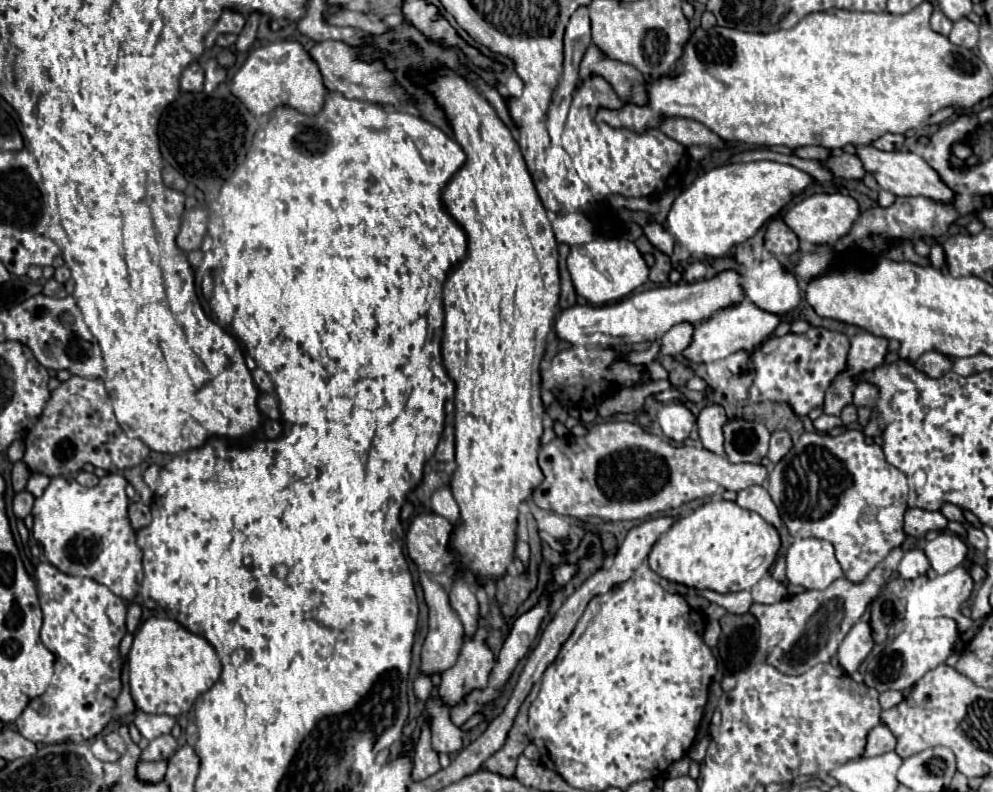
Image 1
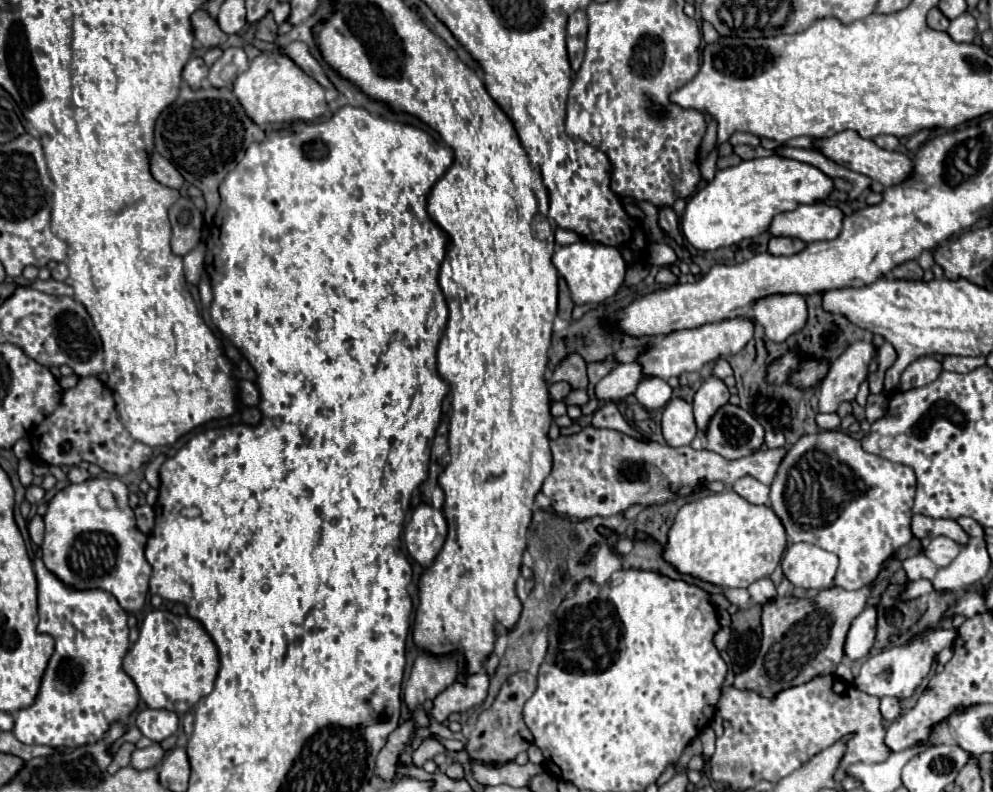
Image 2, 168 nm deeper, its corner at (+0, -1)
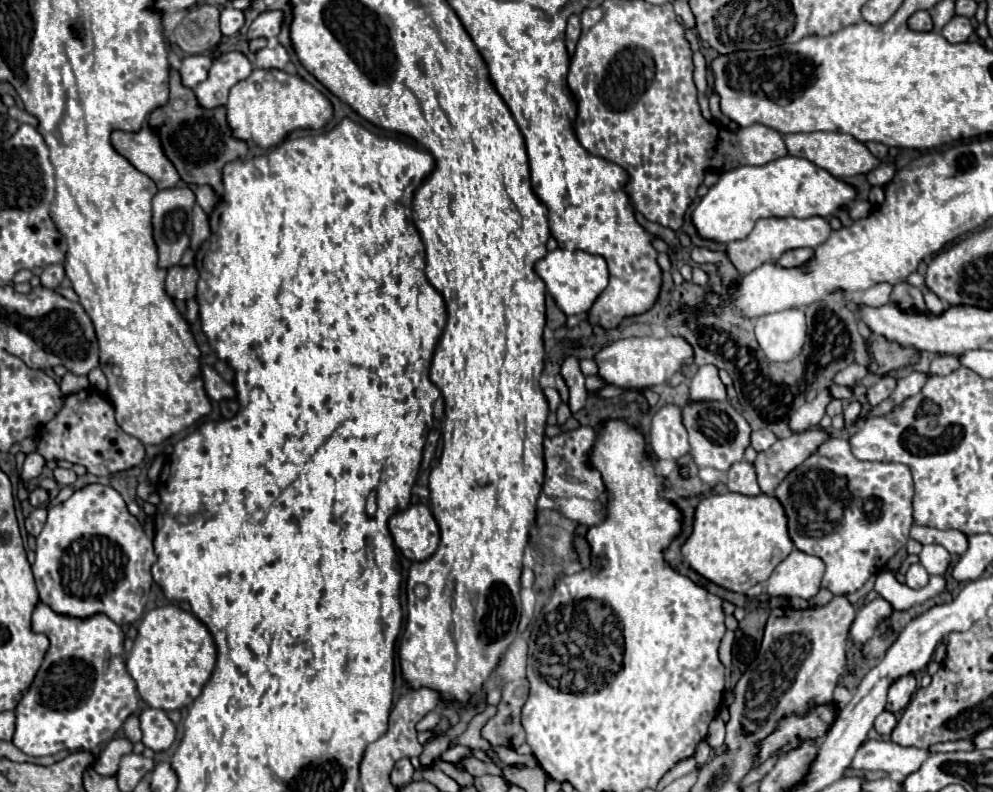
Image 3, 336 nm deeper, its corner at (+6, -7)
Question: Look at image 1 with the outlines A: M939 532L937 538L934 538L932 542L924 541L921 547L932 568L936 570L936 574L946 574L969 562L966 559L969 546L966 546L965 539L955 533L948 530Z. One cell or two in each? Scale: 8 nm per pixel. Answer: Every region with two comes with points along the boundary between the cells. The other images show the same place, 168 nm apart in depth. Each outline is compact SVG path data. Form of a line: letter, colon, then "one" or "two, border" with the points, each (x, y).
A: one

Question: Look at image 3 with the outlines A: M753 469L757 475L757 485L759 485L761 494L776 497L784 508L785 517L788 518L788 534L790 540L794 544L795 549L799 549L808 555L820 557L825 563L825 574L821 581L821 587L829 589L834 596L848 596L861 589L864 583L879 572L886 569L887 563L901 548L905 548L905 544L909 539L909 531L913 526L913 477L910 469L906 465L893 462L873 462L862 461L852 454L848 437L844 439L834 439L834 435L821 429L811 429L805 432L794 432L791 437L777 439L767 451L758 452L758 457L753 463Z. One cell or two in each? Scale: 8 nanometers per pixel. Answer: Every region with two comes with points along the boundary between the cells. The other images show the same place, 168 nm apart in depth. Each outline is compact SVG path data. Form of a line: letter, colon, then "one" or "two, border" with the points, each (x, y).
A: two, border (830, 434), (775, 487), (773, 495)

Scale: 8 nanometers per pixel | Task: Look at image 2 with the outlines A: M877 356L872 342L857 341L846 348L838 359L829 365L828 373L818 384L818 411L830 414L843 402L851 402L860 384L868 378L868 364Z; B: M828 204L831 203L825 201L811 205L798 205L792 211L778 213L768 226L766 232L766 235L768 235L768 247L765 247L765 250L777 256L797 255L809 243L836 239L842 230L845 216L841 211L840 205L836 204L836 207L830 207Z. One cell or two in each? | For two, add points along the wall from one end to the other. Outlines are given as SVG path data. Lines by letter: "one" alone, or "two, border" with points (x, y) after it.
A: one
B: two, border (768, 236), (788, 236), (799, 238), (807, 243)

